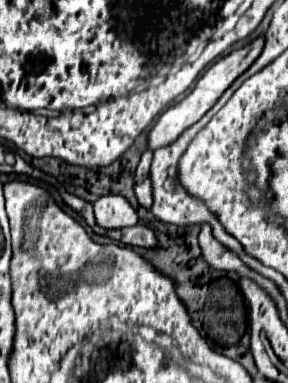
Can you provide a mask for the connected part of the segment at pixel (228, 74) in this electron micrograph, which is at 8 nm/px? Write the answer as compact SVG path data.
M263 35L257 37L255 41L251 41L249 45L245 45L243 49L237 49L237 51L229 53L227 57L221 57L217 63L213 63L213 65L203 73L203 77L195 83L195 87L191 89L191 93L189 93L185 99L181 99L179 103L175 103L173 107L169 107L169 109L159 117L157 125L155 125L155 127L151 129L151 133L149 133L149 149L155 151L155 149L159 149L159 147L169 145L169 143L171 143L173 139L177 139L187 127L191 127L193 123L197 123L197 121L213 107L213 103L223 95L223 91L225 91L245 69L251 67L251 63L259 57L261 49L263 49Z

